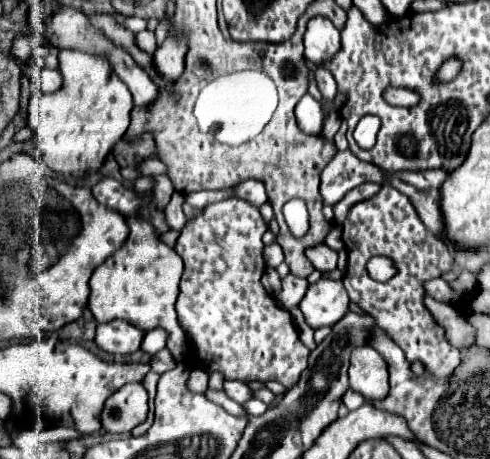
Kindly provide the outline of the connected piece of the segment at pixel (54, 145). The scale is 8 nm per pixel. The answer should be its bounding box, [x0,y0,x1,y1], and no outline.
[30,48,132,178]

